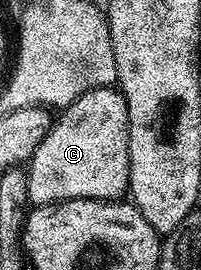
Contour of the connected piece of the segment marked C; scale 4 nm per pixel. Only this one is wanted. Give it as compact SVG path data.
M114 86L86 88L67 108L61 109L62 116L51 123L48 134L40 146L30 153L26 177L28 178L28 198L30 204L55 205L64 200L92 198L93 200L116 200L127 195L130 187L128 178L128 106L121 91Z

